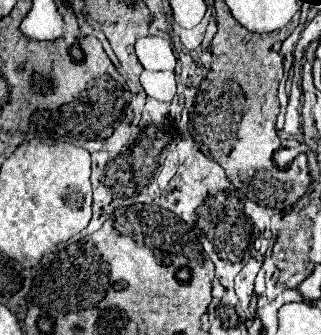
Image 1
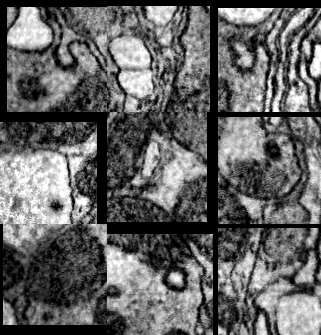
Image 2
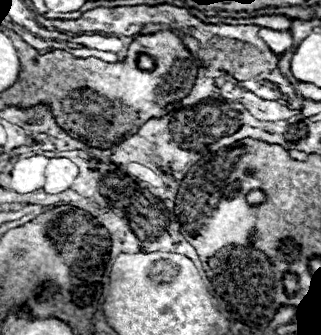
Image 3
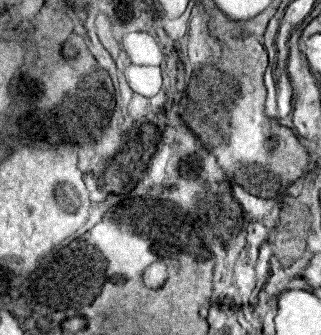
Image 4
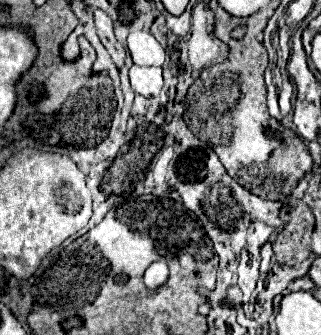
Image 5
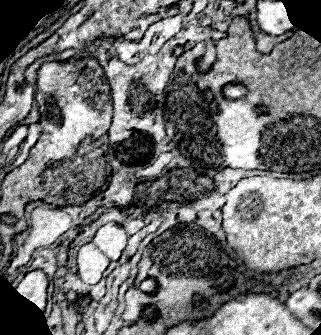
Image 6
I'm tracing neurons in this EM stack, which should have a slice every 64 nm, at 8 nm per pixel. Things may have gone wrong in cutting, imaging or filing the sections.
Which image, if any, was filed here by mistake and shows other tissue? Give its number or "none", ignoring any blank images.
none

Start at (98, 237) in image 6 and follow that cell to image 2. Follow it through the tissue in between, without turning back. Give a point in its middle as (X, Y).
(138, 84)

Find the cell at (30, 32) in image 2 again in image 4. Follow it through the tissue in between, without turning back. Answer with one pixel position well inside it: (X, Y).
(32, 6)

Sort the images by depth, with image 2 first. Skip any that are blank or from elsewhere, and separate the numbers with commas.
2, 1, 3, 4, 5, 6

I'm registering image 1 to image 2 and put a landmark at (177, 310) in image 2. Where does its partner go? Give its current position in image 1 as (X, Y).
(182, 308)

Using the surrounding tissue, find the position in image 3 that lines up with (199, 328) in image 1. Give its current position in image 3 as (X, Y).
(305, 163)

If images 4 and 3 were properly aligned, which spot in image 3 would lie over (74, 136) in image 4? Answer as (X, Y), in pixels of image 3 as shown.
(104, 253)

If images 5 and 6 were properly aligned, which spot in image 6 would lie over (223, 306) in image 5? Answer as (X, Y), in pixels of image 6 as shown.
(207, 23)

